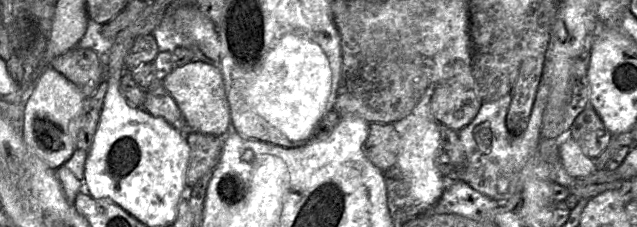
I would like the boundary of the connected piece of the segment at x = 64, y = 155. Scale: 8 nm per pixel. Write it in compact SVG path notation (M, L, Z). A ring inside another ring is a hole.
M51 67L43 69L35 80L34 90L25 106L23 139L28 149L55 171L64 166L77 149L85 99L75 84Z

